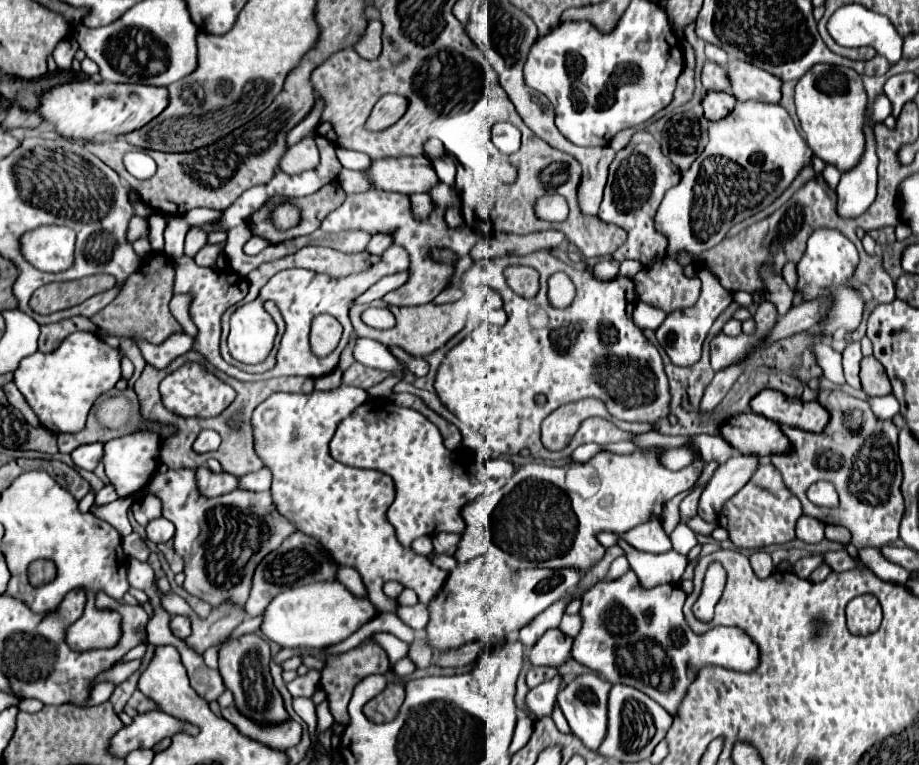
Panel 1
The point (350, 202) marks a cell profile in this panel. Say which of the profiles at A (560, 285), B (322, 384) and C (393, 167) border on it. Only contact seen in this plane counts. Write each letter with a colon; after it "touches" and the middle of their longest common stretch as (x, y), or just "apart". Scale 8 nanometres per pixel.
A: apart
B: apart
C: touches (391, 191)

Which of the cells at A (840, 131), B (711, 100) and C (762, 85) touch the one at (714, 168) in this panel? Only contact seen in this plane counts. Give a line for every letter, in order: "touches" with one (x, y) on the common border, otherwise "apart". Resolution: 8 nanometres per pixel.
A: touches (806, 143)
B: touches (726, 114)
C: touches (758, 101)

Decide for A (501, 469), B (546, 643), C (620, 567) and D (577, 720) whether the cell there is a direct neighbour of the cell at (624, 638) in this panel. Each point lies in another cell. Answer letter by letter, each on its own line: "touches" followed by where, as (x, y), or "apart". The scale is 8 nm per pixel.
A: apart
B: touches (570, 647)
C: touches (614, 578)
D: touches (602, 677)

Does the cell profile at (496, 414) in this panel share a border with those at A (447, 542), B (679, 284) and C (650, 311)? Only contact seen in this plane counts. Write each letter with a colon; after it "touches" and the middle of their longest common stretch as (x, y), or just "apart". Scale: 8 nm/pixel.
A: apart
B: touches (635, 289)
C: touches (634, 321)

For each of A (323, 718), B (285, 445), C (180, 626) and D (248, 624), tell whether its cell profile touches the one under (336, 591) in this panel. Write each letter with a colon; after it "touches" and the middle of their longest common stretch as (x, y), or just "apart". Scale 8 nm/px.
A: apart
B: touches (372, 604)
C: apart
D: touches (262, 622)

